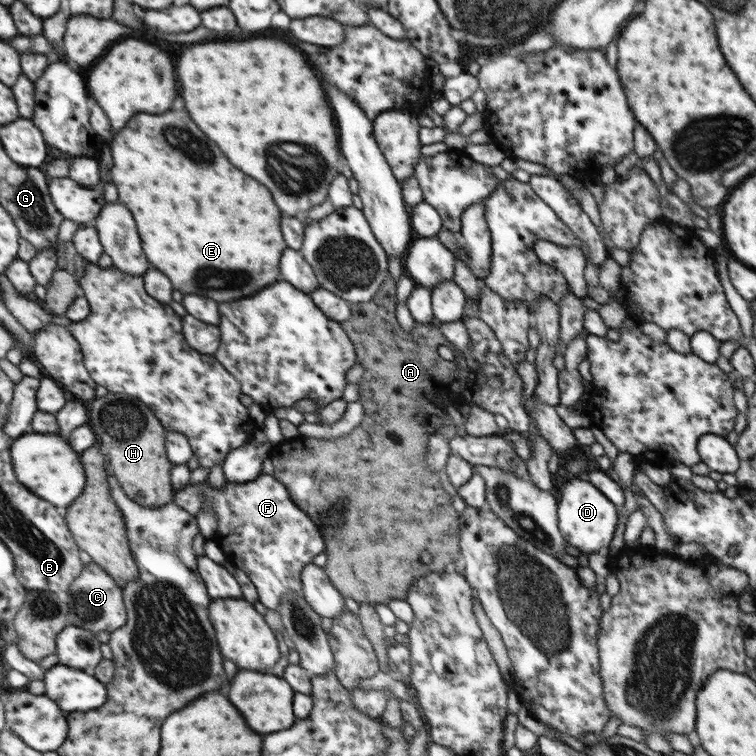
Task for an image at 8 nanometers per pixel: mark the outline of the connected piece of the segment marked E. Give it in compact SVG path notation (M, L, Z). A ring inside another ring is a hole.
M184 110L136 114L130 118L130 126L112 140L110 154L111 180L118 188L118 200L130 206L134 214L144 254L148 262L170 278L176 290L222 303L249 297L277 281L278 260L287 247L280 232L280 210L266 186L234 168Z

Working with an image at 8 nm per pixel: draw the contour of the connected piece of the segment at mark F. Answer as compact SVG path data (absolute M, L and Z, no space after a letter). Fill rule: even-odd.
M260 473L253 481L242 482L242 484L227 481L225 487L221 489L215 489L206 479L194 485L188 484L182 490L176 490L172 502L194 516L202 507L208 507L208 505L214 507L216 519L218 519L218 530L212 539L225 551L225 562L230 562L230 565L242 570L254 584L259 595L259 602L265 607L276 610L280 599L288 592L296 598L304 597L301 594L302 569L311 564L316 555L325 552L326 542L321 529L306 512L302 512L294 504L289 490L273 475Z

